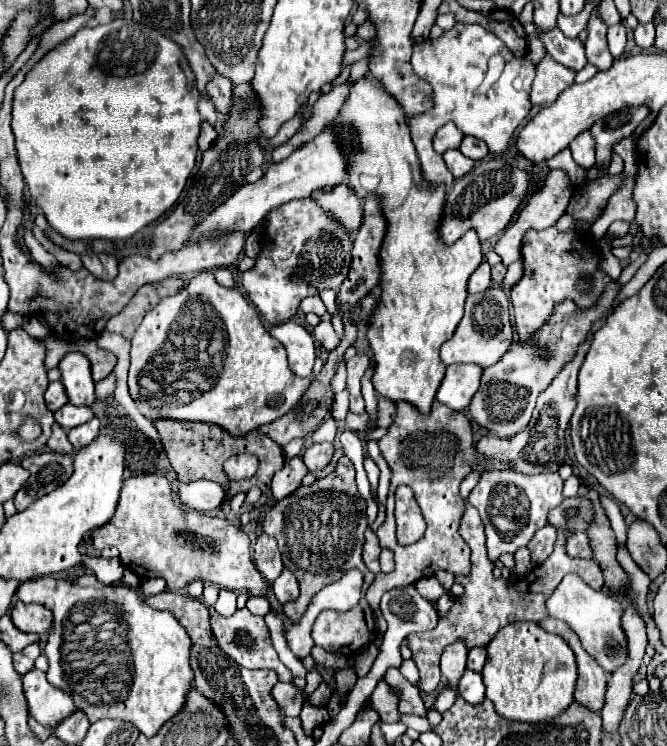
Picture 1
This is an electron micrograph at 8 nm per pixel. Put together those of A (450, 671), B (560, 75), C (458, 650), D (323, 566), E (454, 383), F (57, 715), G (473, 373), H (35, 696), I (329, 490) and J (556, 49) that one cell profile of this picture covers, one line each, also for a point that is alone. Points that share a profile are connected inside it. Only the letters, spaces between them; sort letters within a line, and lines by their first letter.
A C
B
D I
E G
F H
J

